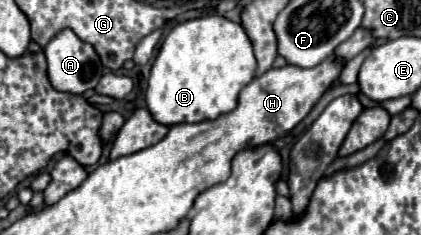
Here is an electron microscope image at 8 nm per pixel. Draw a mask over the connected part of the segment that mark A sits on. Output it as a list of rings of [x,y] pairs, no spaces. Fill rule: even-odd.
[[[62,30],[58,36],[54,36],[48,46],[44,46],[44,54],[48,60],[48,78],[50,84],[60,92],[70,94],[84,94],[88,90],[94,90],[102,76],[102,64],[94,48],[86,42],[82,42],[72,30]]]

